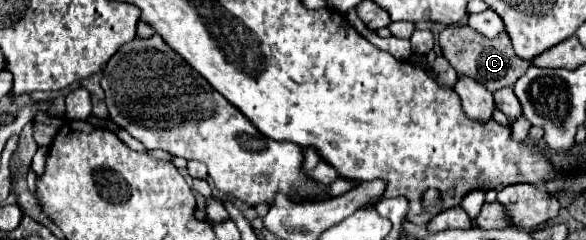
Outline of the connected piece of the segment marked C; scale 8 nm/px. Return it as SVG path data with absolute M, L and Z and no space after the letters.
M447 26L439 34L439 44L441 44L443 56L455 68L459 78L463 78L463 76L475 78L475 82L485 84L485 88L489 92L497 92L505 86L513 86L513 82L517 82L517 78L531 66L531 62L519 58L513 52L507 32L503 32L491 40L491 38L485 38L483 34L471 30L469 26Z

